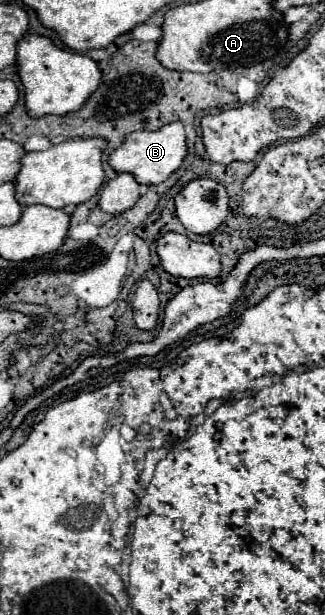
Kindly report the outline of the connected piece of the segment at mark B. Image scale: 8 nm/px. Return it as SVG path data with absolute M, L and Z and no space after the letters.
M169 123L157 131L133 131L133 133L129 133L129 137L125 137L123 145L109 155L109 165L117 173L133 175L137 183L159 185L181 167L185 155L187 155L187 145L185 145L183 125Z

